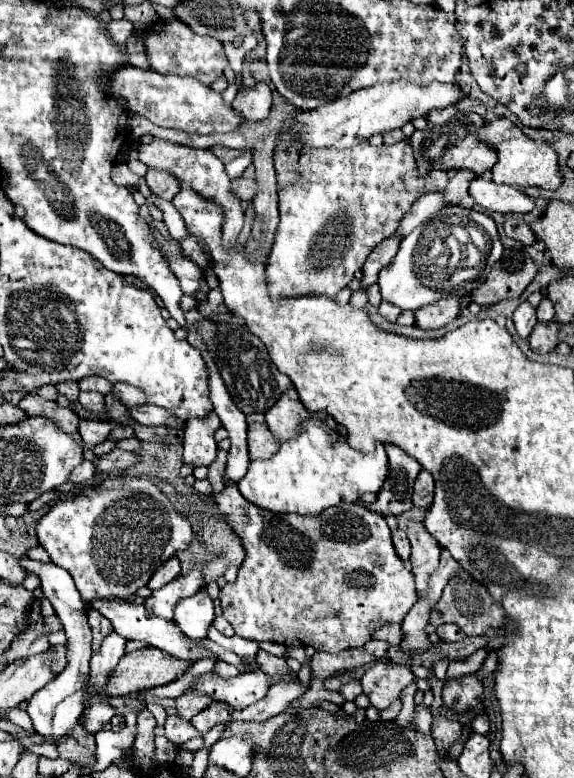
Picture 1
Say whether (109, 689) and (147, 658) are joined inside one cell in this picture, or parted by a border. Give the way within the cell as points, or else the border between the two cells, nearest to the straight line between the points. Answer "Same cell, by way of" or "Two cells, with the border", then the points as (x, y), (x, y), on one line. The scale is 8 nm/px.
Same cell, by way of (134, 682)

